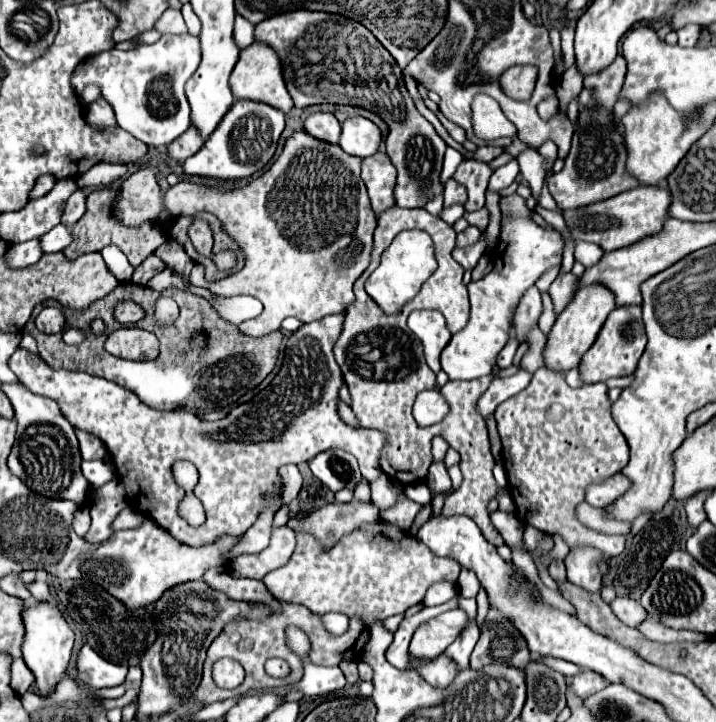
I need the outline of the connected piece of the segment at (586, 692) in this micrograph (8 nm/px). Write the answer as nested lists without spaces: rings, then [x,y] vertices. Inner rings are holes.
[[[589,670],[577,674],[577,676],[573,678],[573,682],[571,682],[571,690],[573,690],[573,694],[575,694],[579,700],[585,700],[585,698],[593,696],[595,692],[603,690],[605,686],[607,686],[605,678],[601,678],[601,676],[595,674],[595,672],[589,672]]]

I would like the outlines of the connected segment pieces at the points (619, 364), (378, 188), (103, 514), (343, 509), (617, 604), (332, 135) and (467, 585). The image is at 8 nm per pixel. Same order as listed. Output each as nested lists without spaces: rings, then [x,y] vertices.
[[[619,306],[615,308],[609,318],[605,320],[601,332],[597,334],[597,340],[593,346],[583,354],[579,372],[585,384],[595,384],[595,382],[605,382],[607,378],[613,376],[629,376],[635,372],[637,362],[645,350],[647,344],[647,334],[641,322],[641,306]]]
[[[379,150],[377,154],[363,160],[363,182],[367,184],[371,206],[377,216],[381,216],[381,212],[385,212],[387,206],[395,206],[395,178],[397,170],[385,152]]]
[[[111,480],[105,486],[97,488],[99,500],[91,506],[91,528],[85,536],[89,542],[105,542],[113,534],[113,518],[127,506],[125,490],[119,480]]]
[[[349,502],[349,504],[329,504],[325,508],[315,510],[303,520],[290,519],[287,524],[295,532],[313,534],[323,550],[329,550],[341,540],[345,534],[361,528],[363,524],[379,522],[379,510],[369,502]]]
[[[617,596],[609,606],[611,606],[613,614],[615,614],[621,622],[625,622],[627,626],[639,626],[639,624],[645,620],[645,616],[647,616],[645,608],[643,608],[637,600],[633,600],[633,598]]]
[[[315,112],[311,116],[307,116],[305,120],[305,130],[325,142],[339,142],[339,134],[341,134],[341,124],[335,118],[333,112]]]
[[[461,570],[459,580],[457,580],[457,588],[459,588],[459,594],[463,598],[475,598],[479,588],[481,588],[481,584],[477,582],[477,576],[473,576],[473,572]]]

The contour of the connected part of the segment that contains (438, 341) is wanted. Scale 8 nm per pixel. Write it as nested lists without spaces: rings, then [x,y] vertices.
[[[417,310],[409,316],[409,328],[411,332],[423,342],[425,360],[433,372],[441,370],[439,356],[441,350],[447,346],[451,334],[445,326],[445,318],[441,312],[433,310]]]

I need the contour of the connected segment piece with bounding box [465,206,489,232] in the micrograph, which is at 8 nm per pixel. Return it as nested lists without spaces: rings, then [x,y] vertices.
[[[483,206],[481,210],[477,210],[477,212],[471,212],[471,214],[467,214],[465,212],[465,218],[467,218],[467,222],[469,224],[473,224],[473,226],[477,226],[481,232],[489,226],[489,210]]]

